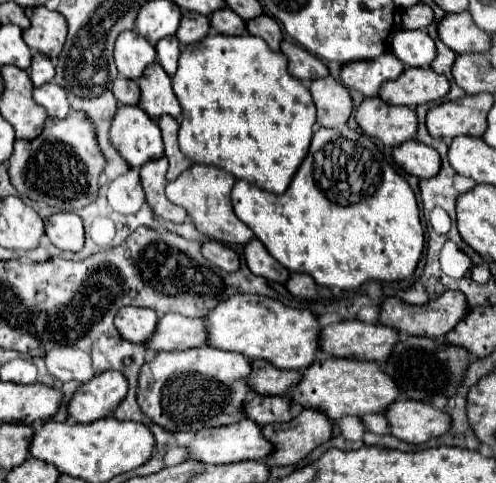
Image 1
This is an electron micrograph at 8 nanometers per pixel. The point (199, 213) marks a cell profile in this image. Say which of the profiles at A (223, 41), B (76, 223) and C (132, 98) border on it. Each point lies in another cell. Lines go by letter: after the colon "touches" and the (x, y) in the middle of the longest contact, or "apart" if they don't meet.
A: touches (217, 167)
B: apart
C: apart

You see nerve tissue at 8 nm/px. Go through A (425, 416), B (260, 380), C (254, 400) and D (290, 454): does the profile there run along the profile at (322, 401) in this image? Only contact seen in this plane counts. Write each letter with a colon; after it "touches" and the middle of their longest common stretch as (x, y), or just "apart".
A: touches (390, 404)
B: touches (295, 384)
C: touches (289, 402)
D: touches (319, 411)

